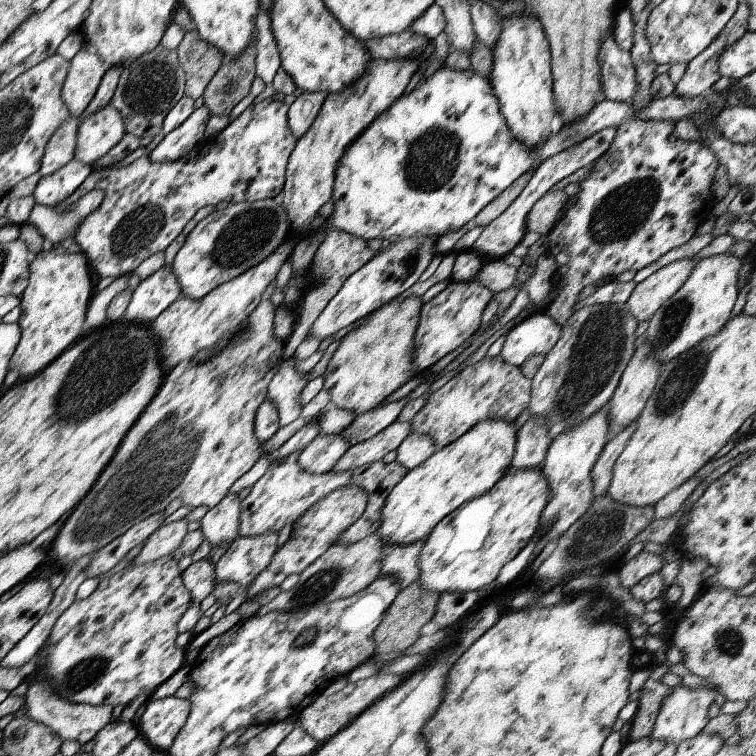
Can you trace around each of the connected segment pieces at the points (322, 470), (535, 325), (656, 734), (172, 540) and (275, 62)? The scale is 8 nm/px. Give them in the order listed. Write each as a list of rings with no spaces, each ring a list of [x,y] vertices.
[[[340,434],[316,436],[296,458],[297,464],[309,474],[325,474],[340,462],[350,444]]]
[[[536,312],[508,332],[506,356],[512,365],[519,366],[530,356],[548,354],[560,336],[560,324],[545,312]]]
[[[678,684],[674,690],[664,698],[662,708],[656,718],[650,738],[654,740],[666,740],[666,744],[678,746],[684,740],[694,738],[706,727],[710,720],[710,709],[714,705],[714,692],[706,686],[702,688],[686,688],[684,684]]]
[[[177,520],[158,528],[145,542],[140,554],[129,564],[146,564],[174,554],[188,534],[188,521]]]
[[[260,5],[258,14],[256,14],[257,36],[255,75],[258,78],[262,78],[268,86],[273,83],[276,72],[278,72],[282,66],[278,44],[276,44],[276,40],[274,40],[270,22],[268,10]]]

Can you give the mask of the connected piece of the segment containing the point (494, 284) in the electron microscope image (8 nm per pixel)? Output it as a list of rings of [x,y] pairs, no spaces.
[[[503,259],[485,261],[477,276],[477,282],[494,294],[509,289],[517,279],[517,268],[508,266]]]

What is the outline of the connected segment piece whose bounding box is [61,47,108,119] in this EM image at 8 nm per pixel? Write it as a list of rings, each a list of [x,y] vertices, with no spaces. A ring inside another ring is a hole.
[[[85,47],[70,61],[61,98],[72,117],[78,119],[94,98],[108,67],[93,49]]]

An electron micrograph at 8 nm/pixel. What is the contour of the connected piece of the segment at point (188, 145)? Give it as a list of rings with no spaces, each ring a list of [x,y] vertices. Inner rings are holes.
[[[202,105],[173,132],[164,136],[162,141],[150,152],[152,162],[174,162],[185,154],[190,154],[200,142],[204,141],[204,131],[208,124],[210,110]]]

